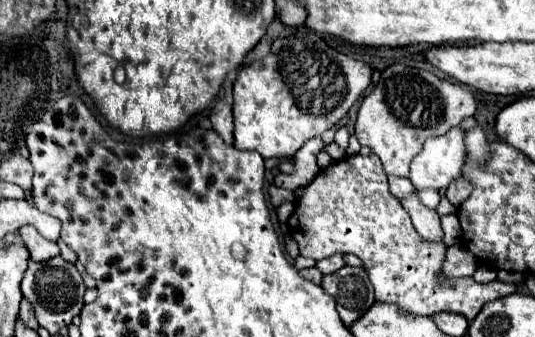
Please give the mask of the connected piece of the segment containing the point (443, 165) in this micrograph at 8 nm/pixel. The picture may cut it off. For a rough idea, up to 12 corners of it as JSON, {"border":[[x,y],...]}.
{"border":[[464,131],[430,137],[412,161],[414,189],[446,189],[462,173]]}

